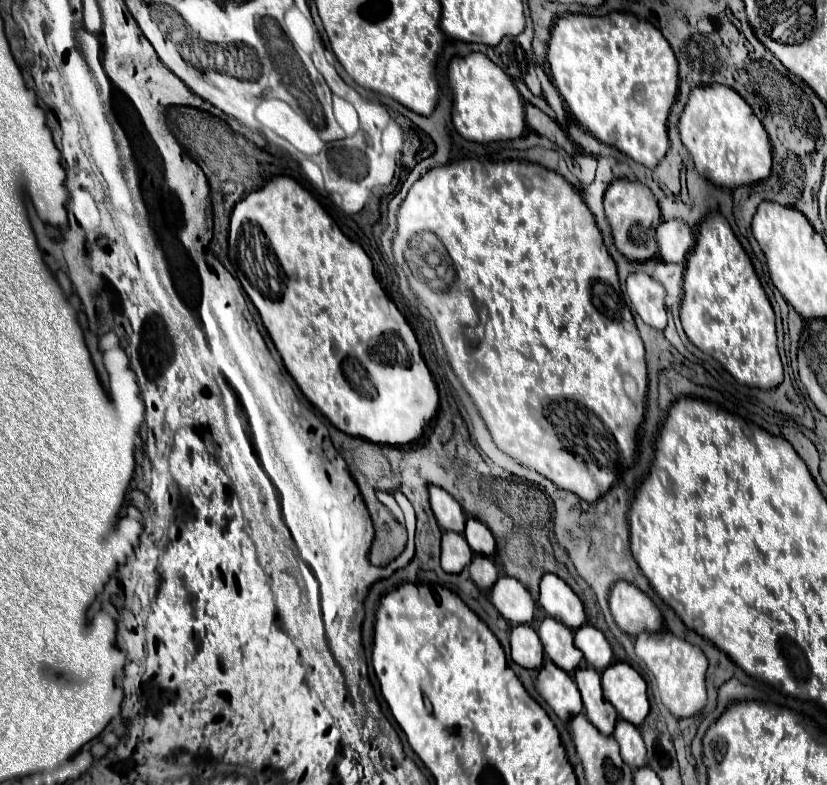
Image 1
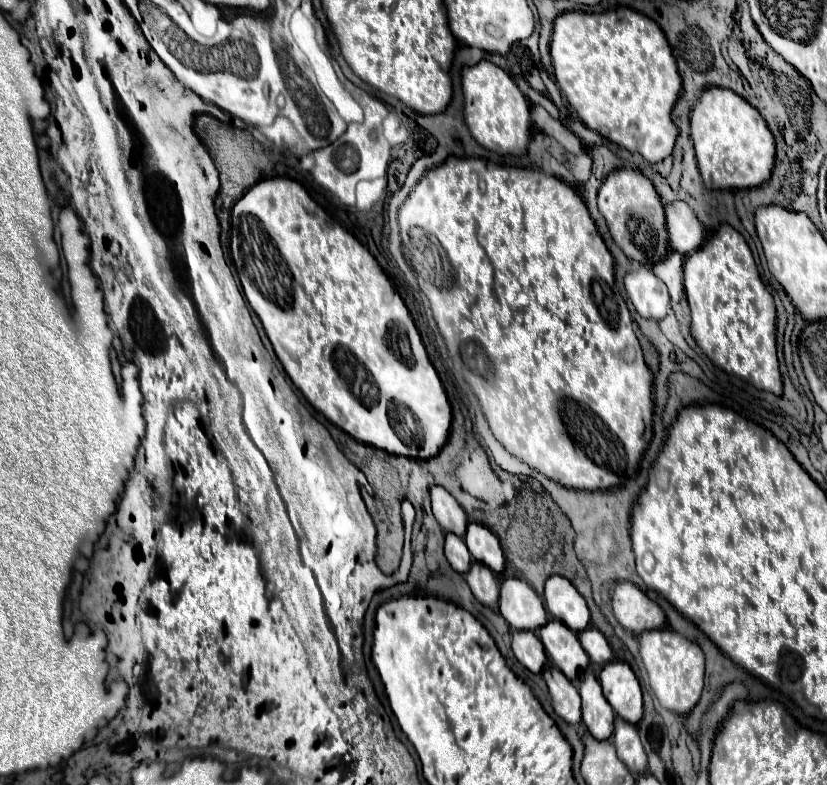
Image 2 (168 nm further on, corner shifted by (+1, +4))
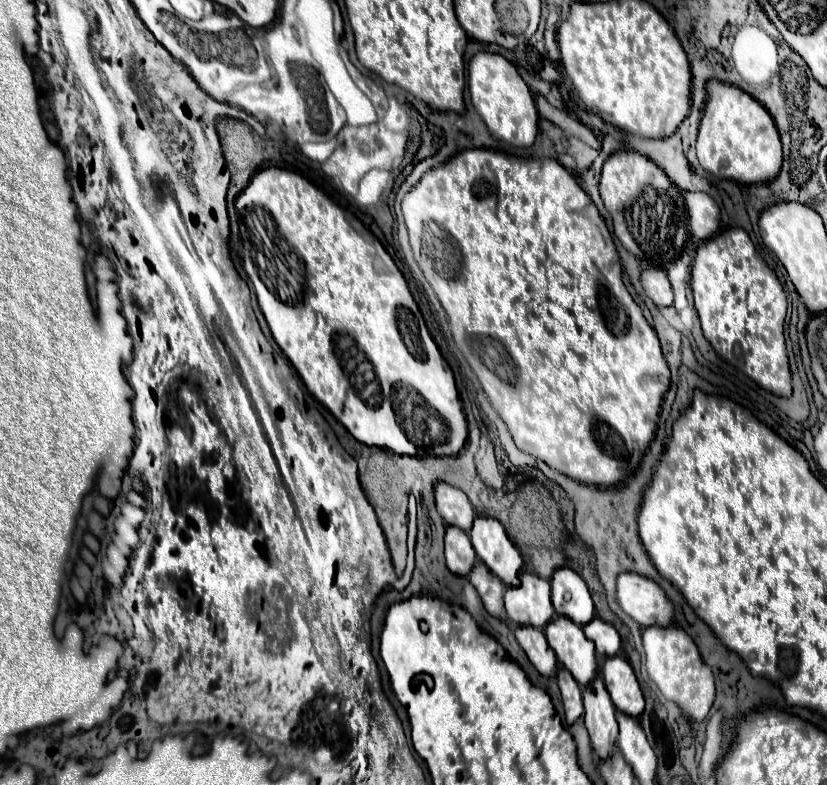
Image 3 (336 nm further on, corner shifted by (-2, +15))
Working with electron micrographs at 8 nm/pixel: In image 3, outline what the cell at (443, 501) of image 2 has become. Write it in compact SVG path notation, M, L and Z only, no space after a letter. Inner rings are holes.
M437 482L435 484L435 502L437 502L437 512L449 526L457 526L461 530L469 530L475 520L475 510L469 502L469 498L455 486L447 482Z

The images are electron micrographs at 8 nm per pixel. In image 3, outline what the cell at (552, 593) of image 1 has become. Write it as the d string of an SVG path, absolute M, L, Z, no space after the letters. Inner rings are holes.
M557 568L551 578L553 608L561 616L569 616L575 624L583 626L595 616L595 606L587 584L571 568Z

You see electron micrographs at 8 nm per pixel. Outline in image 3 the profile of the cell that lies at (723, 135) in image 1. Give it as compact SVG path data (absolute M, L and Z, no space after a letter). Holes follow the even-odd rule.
M719 80L707 82L707 98L697 134L697 158L717 178L741 184L767 182L781 170L781 140L769 112L747 92Z

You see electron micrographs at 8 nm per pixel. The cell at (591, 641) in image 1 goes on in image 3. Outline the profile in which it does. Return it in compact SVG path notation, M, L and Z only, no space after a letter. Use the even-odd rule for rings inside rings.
M593 618L589 624L585 624L583 632L595 644L597 654L601 656L615 656L621 648L621 638L617 630L607 622L603 622L601 618Z

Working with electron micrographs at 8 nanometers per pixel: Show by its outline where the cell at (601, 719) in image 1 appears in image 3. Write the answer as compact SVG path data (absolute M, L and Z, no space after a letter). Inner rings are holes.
M595 678L589 686L583 688L583 704L583 718L591 736L593 750L601 760L607 760L615 748L619 730L615 720L615 706L601 678Z

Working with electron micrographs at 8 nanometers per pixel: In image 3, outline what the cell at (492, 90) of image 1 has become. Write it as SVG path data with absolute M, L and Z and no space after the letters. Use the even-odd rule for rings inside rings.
M477 52L469 62L469 92L475 110L479 112L493 138L519 148L533 146L537 136L539 114L531 90L509 60L505 60L501 54Z

